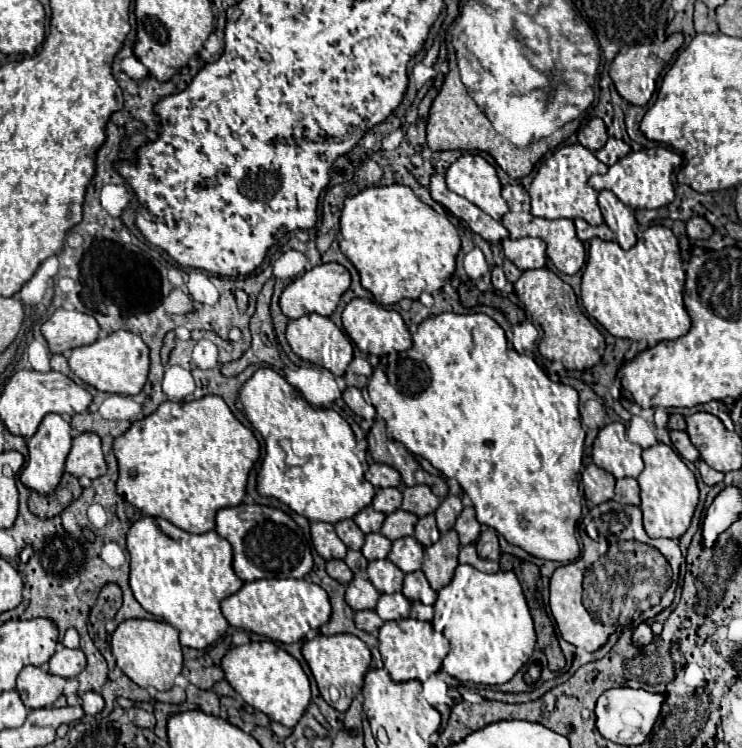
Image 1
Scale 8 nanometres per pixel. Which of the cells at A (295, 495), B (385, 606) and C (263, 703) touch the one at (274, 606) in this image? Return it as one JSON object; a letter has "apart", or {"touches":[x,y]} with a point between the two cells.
{"A":"apart","B":"apart","C":{"touches":[271,640]}}

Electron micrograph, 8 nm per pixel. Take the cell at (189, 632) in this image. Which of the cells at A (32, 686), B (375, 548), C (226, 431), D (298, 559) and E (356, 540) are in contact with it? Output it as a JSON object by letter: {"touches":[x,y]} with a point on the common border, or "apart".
{"A":"apart","B":"apart","C":{"touches":[177,525]},"D":{"touches":[232,555]},"E":"apart"}

